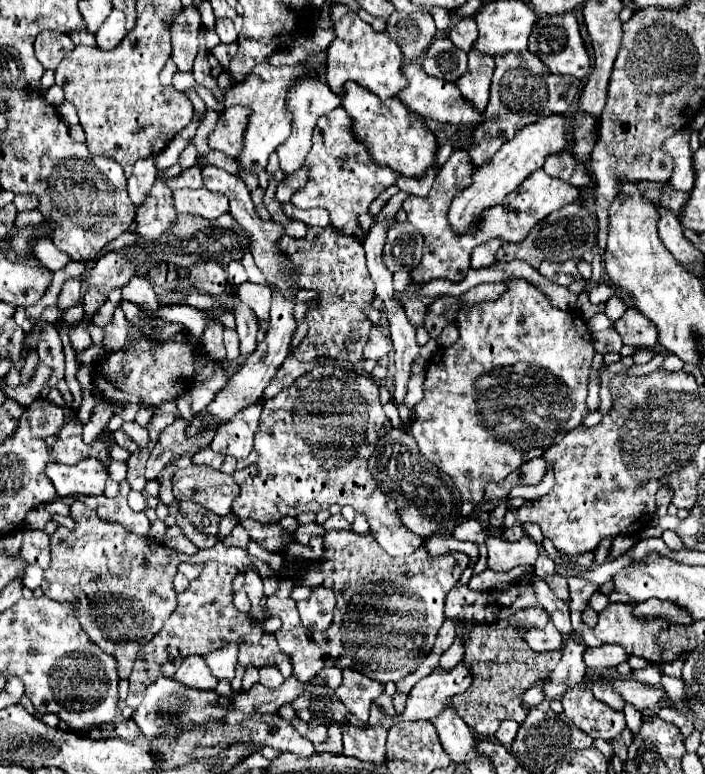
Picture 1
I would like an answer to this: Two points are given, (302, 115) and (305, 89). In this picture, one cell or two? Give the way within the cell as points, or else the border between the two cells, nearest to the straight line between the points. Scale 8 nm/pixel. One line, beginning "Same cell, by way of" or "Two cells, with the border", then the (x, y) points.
Same cell, by way of (302, 102)

